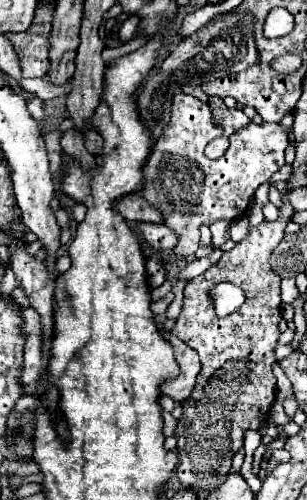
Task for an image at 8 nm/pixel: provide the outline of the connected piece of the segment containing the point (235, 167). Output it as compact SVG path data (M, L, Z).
M176 94L172 100L172 120L158 138L146 166L142 180L142 198L148 200L164 218L164 224L178 236L172 258L184 260L198 250L200 226L214 224L218 220L232 222L248 210L254 192L286 164L284 150L288 146L288 134L280 124L248 124L246 128L230 136L230 148L224 158L210 160L204 156L204 148L210 140L222 136L222 128L212 122L208 104L190 94Z

